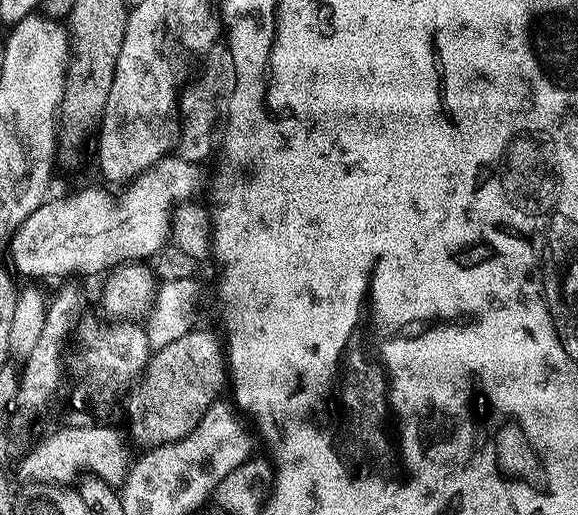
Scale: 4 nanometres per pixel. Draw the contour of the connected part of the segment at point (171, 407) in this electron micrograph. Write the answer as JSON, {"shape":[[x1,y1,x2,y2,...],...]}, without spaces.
{"shape":[[194,329,186,335,180,337,178,341,171,342,166,345,161,351,155,352,152,358,148,360,148,369,142,376,142,384,144,383,144,435,149,439,149,444,159,445,161,443,177,443,182,437,186,437,193,429,194,425,198,425,198,421,202,421,202,413,206,413,206,409,211,403,217,402,221,398,220,395,225,394,226,388,230,383,229,360,226,358,226,347,220,344,220,339,212,331,200,331,201,329]]}

